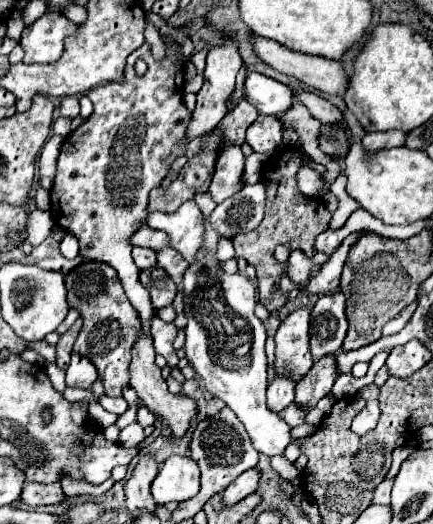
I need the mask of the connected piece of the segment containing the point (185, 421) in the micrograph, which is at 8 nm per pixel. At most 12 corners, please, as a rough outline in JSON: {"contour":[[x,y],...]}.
{"contour":[[139,334],[131,388],[183,438],[197,402],[171,394],[155,364],[153,340]]}

